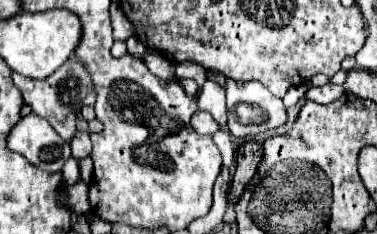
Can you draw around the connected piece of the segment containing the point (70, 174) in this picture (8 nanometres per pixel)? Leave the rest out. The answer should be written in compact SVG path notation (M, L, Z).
M74 158L68 159L62 168L62 177L67 186L72 186L80 180L79 166Z

